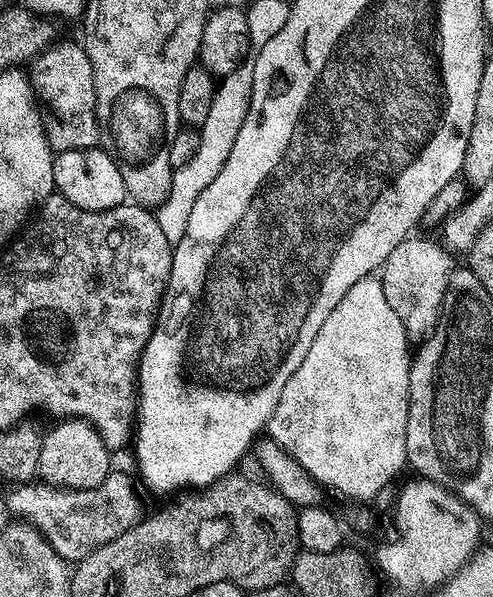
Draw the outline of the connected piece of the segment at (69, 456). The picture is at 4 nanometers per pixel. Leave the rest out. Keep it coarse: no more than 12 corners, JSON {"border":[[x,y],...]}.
{"border":[[79,418],[43,435],[39,477],[85,490],[113,473],[99,432]]}

